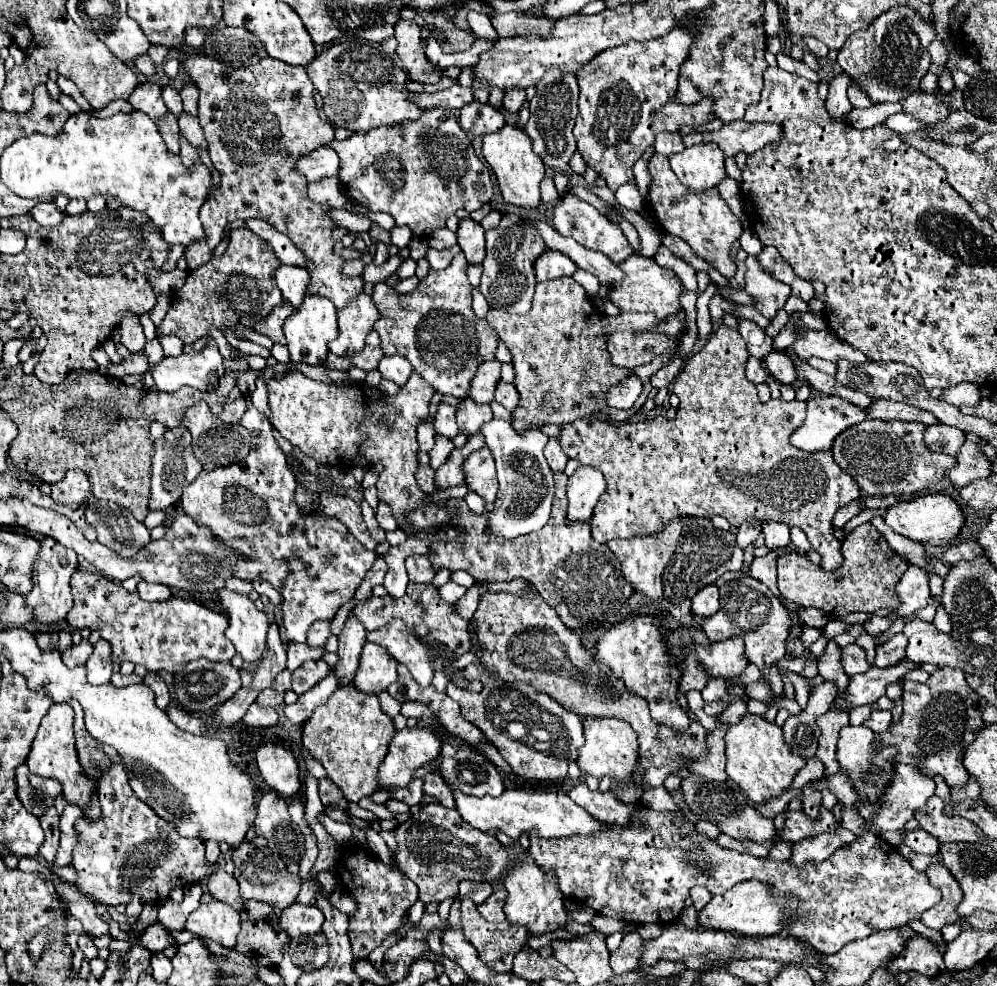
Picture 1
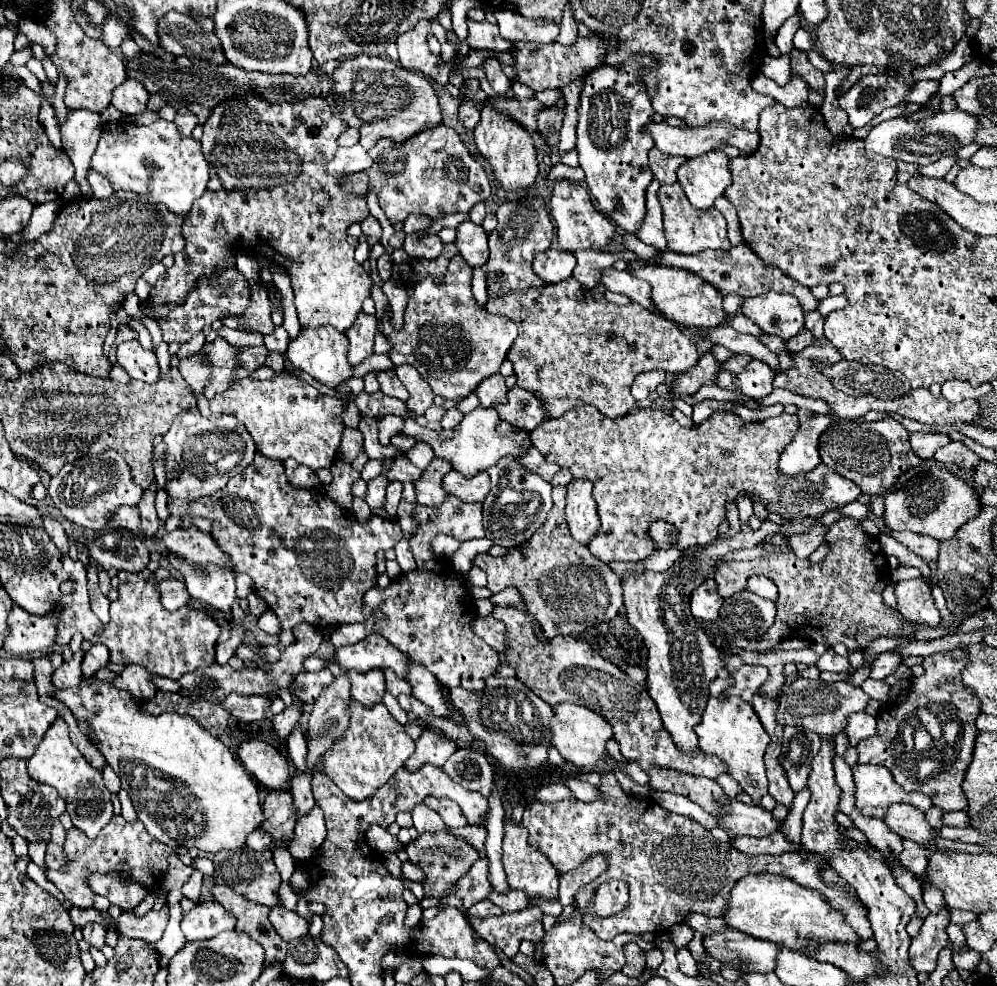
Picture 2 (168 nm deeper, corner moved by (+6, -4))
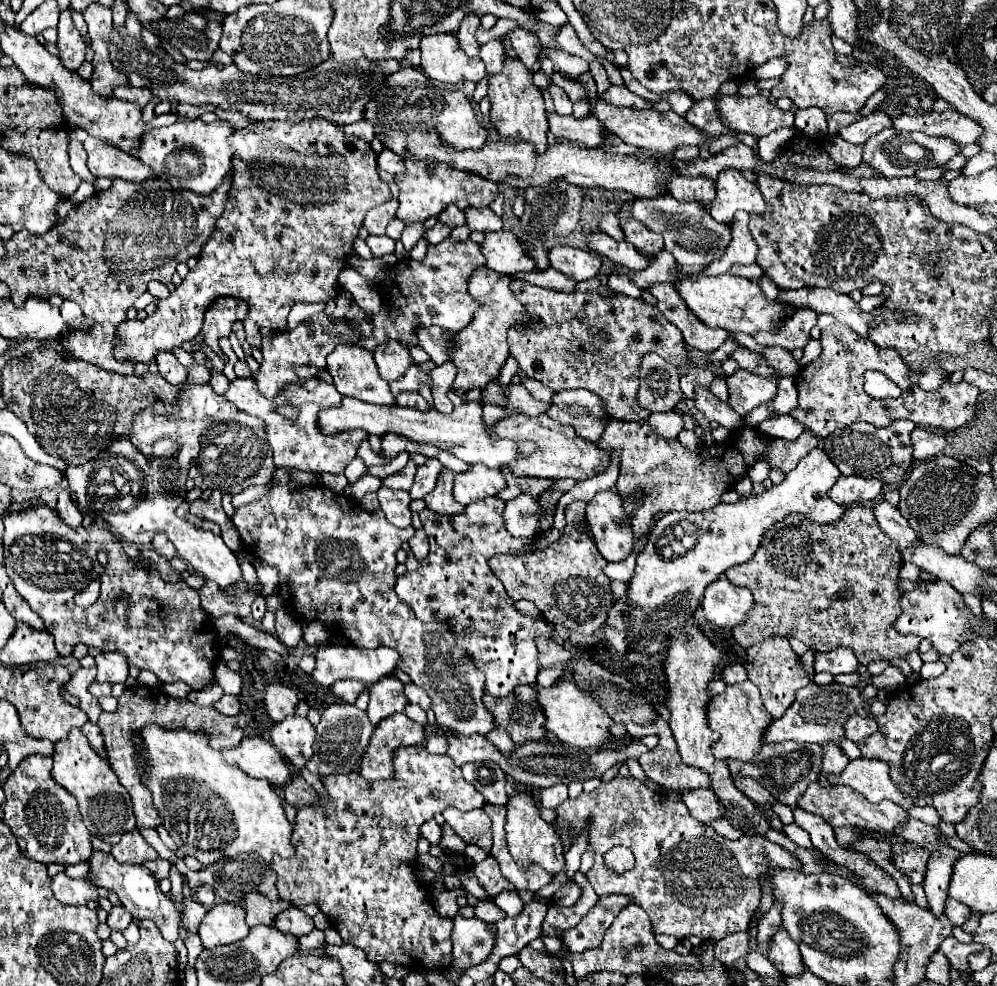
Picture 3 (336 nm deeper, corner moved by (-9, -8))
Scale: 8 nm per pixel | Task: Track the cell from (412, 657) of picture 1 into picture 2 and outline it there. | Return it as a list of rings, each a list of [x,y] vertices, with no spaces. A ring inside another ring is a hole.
[[[371,633],[355,645],[335,649],[333,661],[343,669],[355,669],[361,673],[371,669],[393,669],[401,679],[407,677],[411,665],[411,659],[381,633]]]

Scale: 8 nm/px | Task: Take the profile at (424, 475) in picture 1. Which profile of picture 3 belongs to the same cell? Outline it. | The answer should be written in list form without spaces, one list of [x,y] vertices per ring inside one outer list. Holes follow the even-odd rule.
[[[410,459],[402,471],[384,477],[382,485],[390,487],[390,489],[404,489],[404,491],[408,491],[412,487],[412,483],[414,483],[414,473],[416,473],[416,463]]]

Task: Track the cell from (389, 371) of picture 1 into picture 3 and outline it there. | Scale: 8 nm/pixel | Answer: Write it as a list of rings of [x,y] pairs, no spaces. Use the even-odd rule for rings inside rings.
[[[402,393],[402,395],[396,397],[396,403],[400,407],[414,407],[414,409],[420,409],[420,411],[428,411],[430,409],[420,393]]]

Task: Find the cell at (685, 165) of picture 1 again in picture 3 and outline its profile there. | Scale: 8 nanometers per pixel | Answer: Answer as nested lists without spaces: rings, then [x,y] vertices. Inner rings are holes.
[[[726,169],[716,181],[716,199],[710,205],[710,215],[718,223],[732,223],[736,211],[746,211],[750,215],[764,215],[772,207],[764,201],[760,189],[748,181],[740,171]]]

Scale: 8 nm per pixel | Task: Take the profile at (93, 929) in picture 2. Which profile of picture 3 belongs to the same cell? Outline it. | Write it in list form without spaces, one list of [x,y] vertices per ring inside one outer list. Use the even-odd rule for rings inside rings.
[[[114,905],[108,913],[108,925],[114,931],[124,931],[132,923],[132,915],[124,909],[124,905]]]

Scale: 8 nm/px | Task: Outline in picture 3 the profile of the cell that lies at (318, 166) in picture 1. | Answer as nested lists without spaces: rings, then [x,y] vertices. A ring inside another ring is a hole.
[[[384,149],[380,155],[378,155],[378,167],[386,173],[404,173],[404,159],[396,153],[392,153],[390,149]]]

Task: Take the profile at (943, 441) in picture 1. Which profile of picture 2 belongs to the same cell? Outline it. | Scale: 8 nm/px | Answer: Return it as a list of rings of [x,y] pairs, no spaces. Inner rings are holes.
[[[911,433],[909,441],[913,447],[913,453],[917,453],[917,457],[921,459],[931,459],[937,449],[951,443],[949,435],[943,435],[943,433]]]

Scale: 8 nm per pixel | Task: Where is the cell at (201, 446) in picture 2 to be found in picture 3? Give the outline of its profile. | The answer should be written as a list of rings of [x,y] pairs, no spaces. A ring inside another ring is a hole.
[[[210,383],[190,385],[180,391],[176,403],[156,401],[152,407],[134,415],[132,445],[144,455],[175,457],[182,471],[194,461],[204,475],[208,489],[236,495],[250,485],[266,485],[276,471],[272,463],[272,449],[266,441],[264,421],[240,411],[224,395],[218,395]]]

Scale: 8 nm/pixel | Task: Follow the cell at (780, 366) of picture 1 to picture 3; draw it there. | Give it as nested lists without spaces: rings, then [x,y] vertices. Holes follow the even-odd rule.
[[[740,369],[728,377],[728,403],[740,417],[746,417],[754,407],[776,397],[776,385],[776,379],[760,377]]]

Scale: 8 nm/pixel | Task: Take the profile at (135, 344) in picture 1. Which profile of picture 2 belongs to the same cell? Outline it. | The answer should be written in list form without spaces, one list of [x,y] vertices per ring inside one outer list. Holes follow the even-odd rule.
[[[125,341],[117,347],[117,363],[131,379],[153,383],[159,379],[159,365],[153,353],[147,353],[139,341]]]

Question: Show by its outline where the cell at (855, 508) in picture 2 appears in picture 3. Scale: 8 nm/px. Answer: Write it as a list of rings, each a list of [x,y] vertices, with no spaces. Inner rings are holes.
[[[814,449],[792,469],[782,483],[764,489],[762,495],[740,497],[736,503],[720,503],[712,509],[690,513],[666,513],[654,527],[648,545],[638,553],[634,579],[628,581],[630,625],[626,627],[626,645],[646,657],[664,653],[674,629],[680,629],[700,607],[704,589],[724,575],[726,569],[746,563],[754,557],[766,529],[788,513],[802,513],[812,521],[828,523],[840,519],[844,507],[828,497],[840,471],[822,449]]]

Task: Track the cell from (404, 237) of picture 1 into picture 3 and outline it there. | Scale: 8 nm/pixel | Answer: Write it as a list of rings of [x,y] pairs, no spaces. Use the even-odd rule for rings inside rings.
[[[450,205],[444,213],[440,213],[438,221],[446,223],[446,225],[450,225],[450,227],[458,227],[458,225],[464,223],[464,211],[458,209],[456,205]]]

